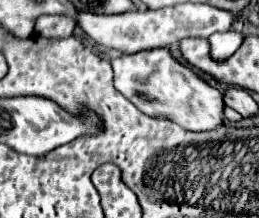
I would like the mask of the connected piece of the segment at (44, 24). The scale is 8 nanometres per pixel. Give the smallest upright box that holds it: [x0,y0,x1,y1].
[34,16,76,36]

